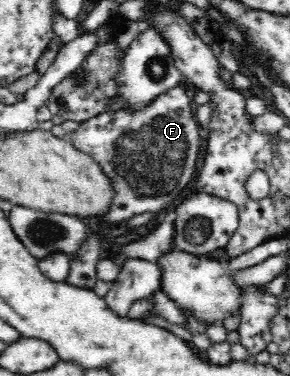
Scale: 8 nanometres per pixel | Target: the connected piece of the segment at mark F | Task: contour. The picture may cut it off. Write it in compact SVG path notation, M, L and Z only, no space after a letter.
M180 85L156 97L144 110L102 112L96 117L84 120L80 122L79 129L67 138L76 149L91 155L98 162L116 187L116 197L110 211L101 216L103 225L111 229L119 227L122 221L146 211L159 215L164 207L170 206L174 199L178 199L180 191L186 189L196 175L202 149L202 132L195 116L194 99Z

